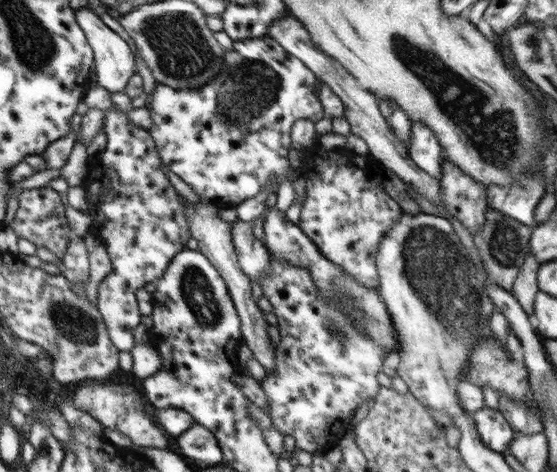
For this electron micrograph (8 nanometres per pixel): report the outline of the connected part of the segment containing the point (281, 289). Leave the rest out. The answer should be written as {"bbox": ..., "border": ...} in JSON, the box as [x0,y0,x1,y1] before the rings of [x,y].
{"bbox":[260,254,388,455],"border":[[[272,254],[270,261],[271,268],[264,272],[261,287],[278,318],[281,339],[275,352],[275,371],[266,372],[260,384],[273,413],[271,418],[275,429],[283,436],[292,435],[297,450],[315,455],[337,446],[352,429],[353,416],[357,410],[375,399],[381,388],[377,374],[383,372],[383,361],[388,352],[372,340],[366,330],[359,330],[350,316],[320,296],[318,286],[315,286],[311,272],[306,268],[292,266],[286,260],[277,260]]]}

